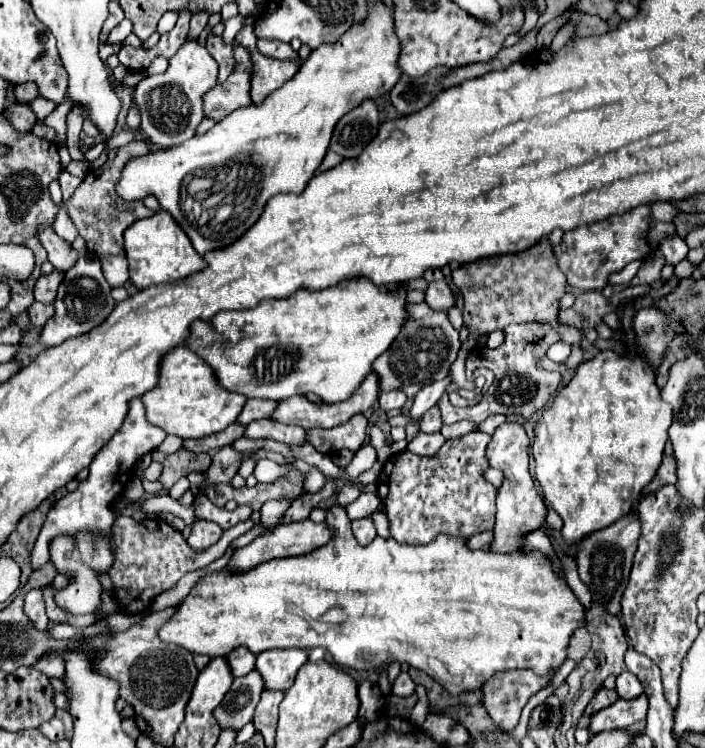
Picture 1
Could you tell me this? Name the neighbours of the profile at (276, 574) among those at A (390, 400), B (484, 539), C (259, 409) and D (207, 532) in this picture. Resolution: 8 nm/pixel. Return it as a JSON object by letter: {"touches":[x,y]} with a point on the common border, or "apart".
{"A":"apart","B":{"touches":[473,548]},"C":"apart","D":"apart"}

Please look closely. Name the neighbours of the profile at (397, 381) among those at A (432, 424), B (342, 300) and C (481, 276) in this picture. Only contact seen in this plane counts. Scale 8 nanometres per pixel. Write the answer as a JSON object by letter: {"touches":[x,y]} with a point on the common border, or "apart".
{"A":"apart","B":{"touches":[394,339]},"C":{"touches":[455,360]}}

